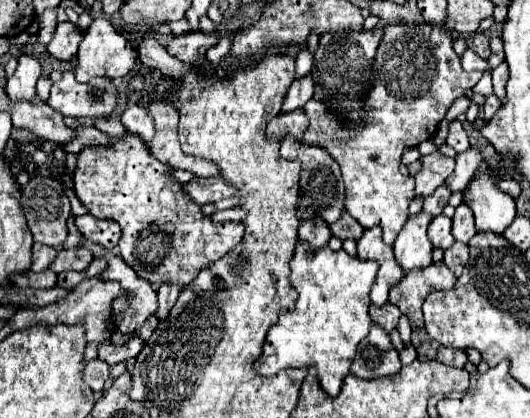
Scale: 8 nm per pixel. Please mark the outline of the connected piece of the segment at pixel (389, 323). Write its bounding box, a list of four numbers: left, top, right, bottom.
[370,302,402,332]

